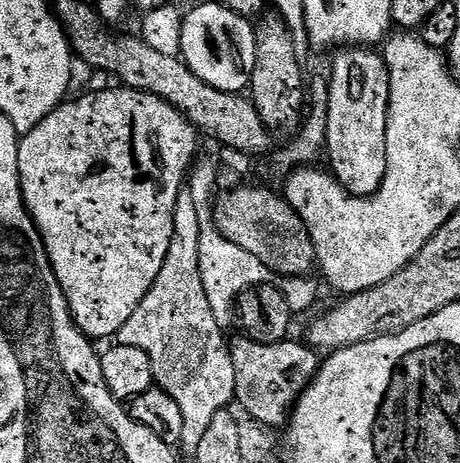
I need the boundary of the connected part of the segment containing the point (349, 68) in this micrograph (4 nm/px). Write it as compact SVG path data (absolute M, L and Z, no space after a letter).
M344 47L332 61L332 78L328 81L328 130L324 136L326 158L336 182L353 197L372 197L386 179L386 131L390 103L390 75L383 56L372 47Z

